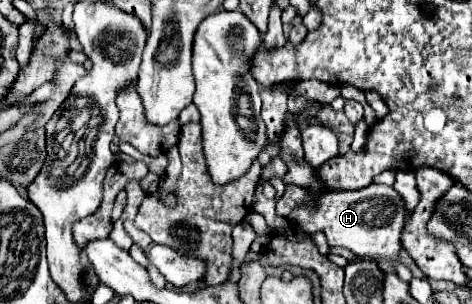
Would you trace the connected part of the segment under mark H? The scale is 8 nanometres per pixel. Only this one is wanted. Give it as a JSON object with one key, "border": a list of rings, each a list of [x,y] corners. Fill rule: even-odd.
{"border":[[[368,185],[360,191],[324,191],[316,207],[296,207],[288,221],[304,233],[324,231],[328,245],[342,245],[360,257],[398,257],[402,247],[400,233],[406,223],[402,197],[388,185]]]}

